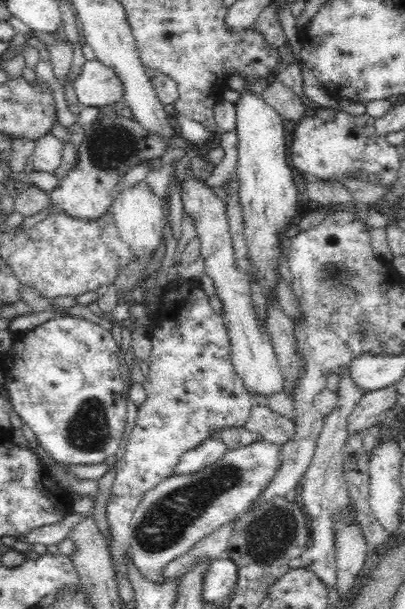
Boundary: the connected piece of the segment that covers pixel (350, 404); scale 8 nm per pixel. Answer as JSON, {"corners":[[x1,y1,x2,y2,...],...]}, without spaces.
{"corners":[[345,370,340,378,341,383,336,398,337,405,324,418,323,428,321,428,319,438,317,438,315,444,313,460,311,460,299,482,299,488,301,489,299,503,306,514,309,515,310,543,301,556,292,558,289,561,289,566,292,569,305,568,311,573,315,573,317,579,321,580,321,584,325,585,327,590,335,590,336,586,336,560,333,552,333,522,335,522,335,519,333,519,333,516,346,515,347,505,352,505,342,471,342,450,350,435,347,424,349,424,349,416,355,411,358,400,365,393,353,383,349,370]]}

